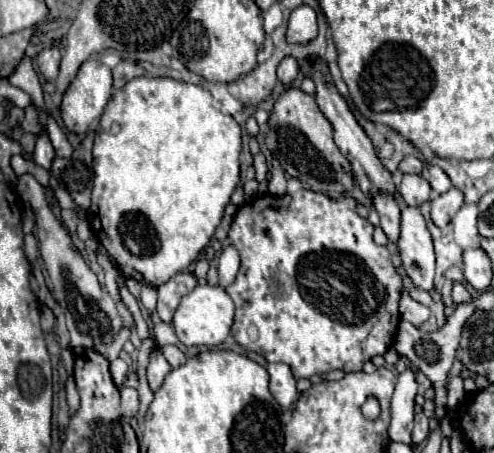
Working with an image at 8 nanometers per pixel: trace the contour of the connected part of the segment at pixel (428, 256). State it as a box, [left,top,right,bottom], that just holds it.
[400,207,434,291]

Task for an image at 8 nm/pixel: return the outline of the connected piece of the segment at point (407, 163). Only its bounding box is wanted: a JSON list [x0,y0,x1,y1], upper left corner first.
[398,155,424,173]

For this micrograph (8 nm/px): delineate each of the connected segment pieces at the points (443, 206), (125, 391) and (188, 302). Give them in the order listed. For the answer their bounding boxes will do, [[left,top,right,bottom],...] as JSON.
[[430,187,464,227],[122,387,138,417],[172,285,234,347]]

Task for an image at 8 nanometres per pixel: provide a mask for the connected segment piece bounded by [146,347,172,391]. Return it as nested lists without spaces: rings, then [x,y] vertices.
[[[154,347],[152,351],[150,351],[150,363],[148,363],[148,367],[146,367],[146,377],[148,377],[148,383],[150,383],[150,389],[152,391],[156,391],[160,385],[162,385],[162,381],[164,381],[164,377],[170,373],[170,365],[168,365],[168,361],[164,359],[164,355],[160,353],[160,349],[158,347]]]

